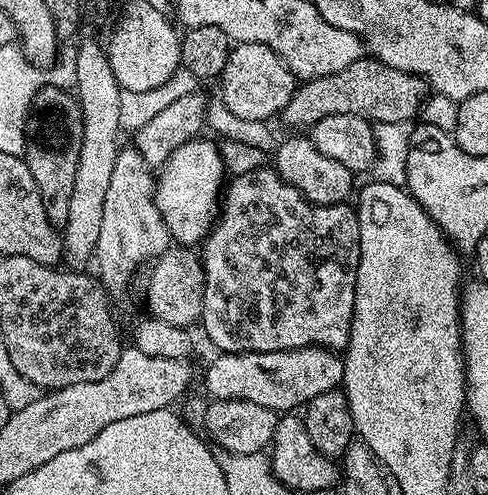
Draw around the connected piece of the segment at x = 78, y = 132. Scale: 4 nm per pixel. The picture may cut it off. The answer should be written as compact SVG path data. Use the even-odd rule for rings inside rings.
M45 86L33 98L33 105L25 118L25 153L27 169L39 185L47 221L58 229L67 225L67 212L71 210L71 193L75 186L75 169L79 169L79 149L83 147L83 113L72 90Z

